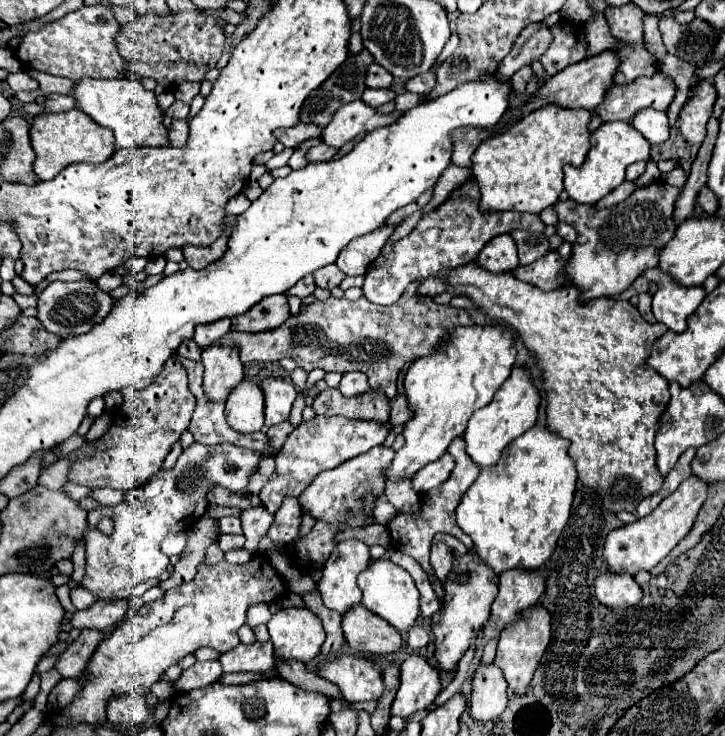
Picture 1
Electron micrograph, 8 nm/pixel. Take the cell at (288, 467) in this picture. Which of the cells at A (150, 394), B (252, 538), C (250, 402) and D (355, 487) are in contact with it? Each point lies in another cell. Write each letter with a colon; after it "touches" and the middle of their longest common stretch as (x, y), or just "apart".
A: apart
B: touches (266, 509)
C: apart
D: touches (335, 466)

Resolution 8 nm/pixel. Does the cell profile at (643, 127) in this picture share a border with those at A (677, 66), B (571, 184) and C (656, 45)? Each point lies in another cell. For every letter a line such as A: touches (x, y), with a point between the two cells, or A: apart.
A: touches (667, 119)
B: touches (640, 133)
C: apart

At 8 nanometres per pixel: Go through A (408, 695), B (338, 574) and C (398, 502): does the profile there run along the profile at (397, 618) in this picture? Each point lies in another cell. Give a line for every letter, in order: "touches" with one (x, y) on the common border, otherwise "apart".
A: apart
B: touches (357, 582)
C: apart

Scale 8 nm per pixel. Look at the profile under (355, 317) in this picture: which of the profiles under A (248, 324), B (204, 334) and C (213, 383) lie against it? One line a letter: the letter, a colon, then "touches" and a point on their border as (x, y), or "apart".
A: touches (261, 331)
B: touches (222, 337)
C: touches (236, 346)

